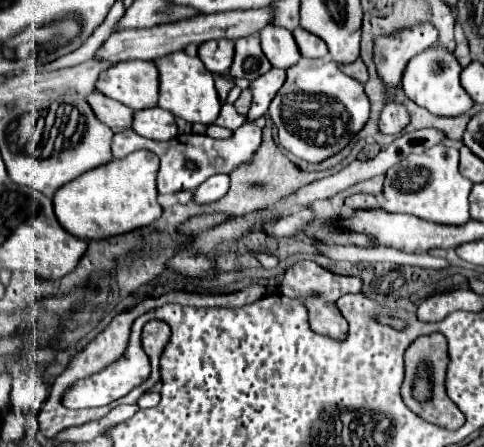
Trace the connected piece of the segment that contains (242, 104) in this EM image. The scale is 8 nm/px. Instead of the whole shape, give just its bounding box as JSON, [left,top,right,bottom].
[234,89,252,115]

